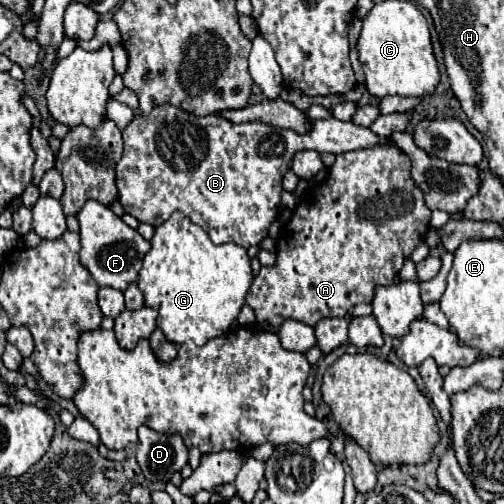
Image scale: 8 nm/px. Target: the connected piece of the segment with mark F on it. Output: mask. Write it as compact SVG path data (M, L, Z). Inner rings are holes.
M90 199L82 211L76 215L80 223L80 263L90 271L100 287L112 287L124 291L130 283L136 281L142 267L142 259L150 249L150 243L132 227L128 227L108 205L102 205Z

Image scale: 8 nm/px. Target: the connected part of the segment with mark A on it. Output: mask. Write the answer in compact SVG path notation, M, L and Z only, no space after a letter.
M392 143L336 155L328 177L298 199L286 231L282 227L276 239L276 265L262 267L248 291L246 303L254 309L258 325L268 323L278 329L290 317L314 327L322 317L346 317L350 307L370 303L376 285L392 285L412 249L424 241L430 229L432 211L424 203L424 193L412 181L410 167L410 157Z

